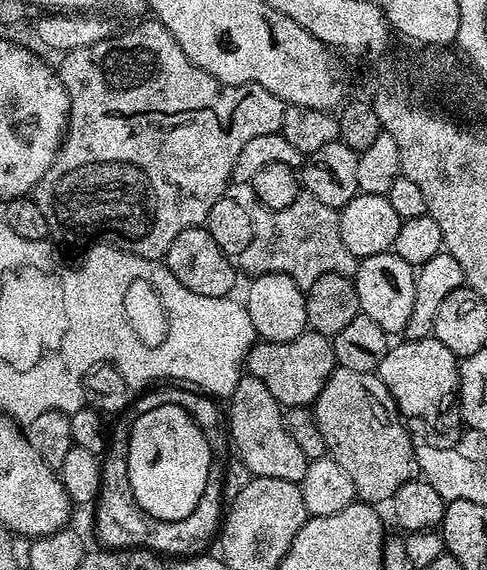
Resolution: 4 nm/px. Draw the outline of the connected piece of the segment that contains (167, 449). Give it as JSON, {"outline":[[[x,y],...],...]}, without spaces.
{"outline":[[[159,405],[140,415],[129,428],[129,452],[125,458],[133,499],[151,517],[179,521],[199,505],[212,451],[196,421],[179,405]]]}

